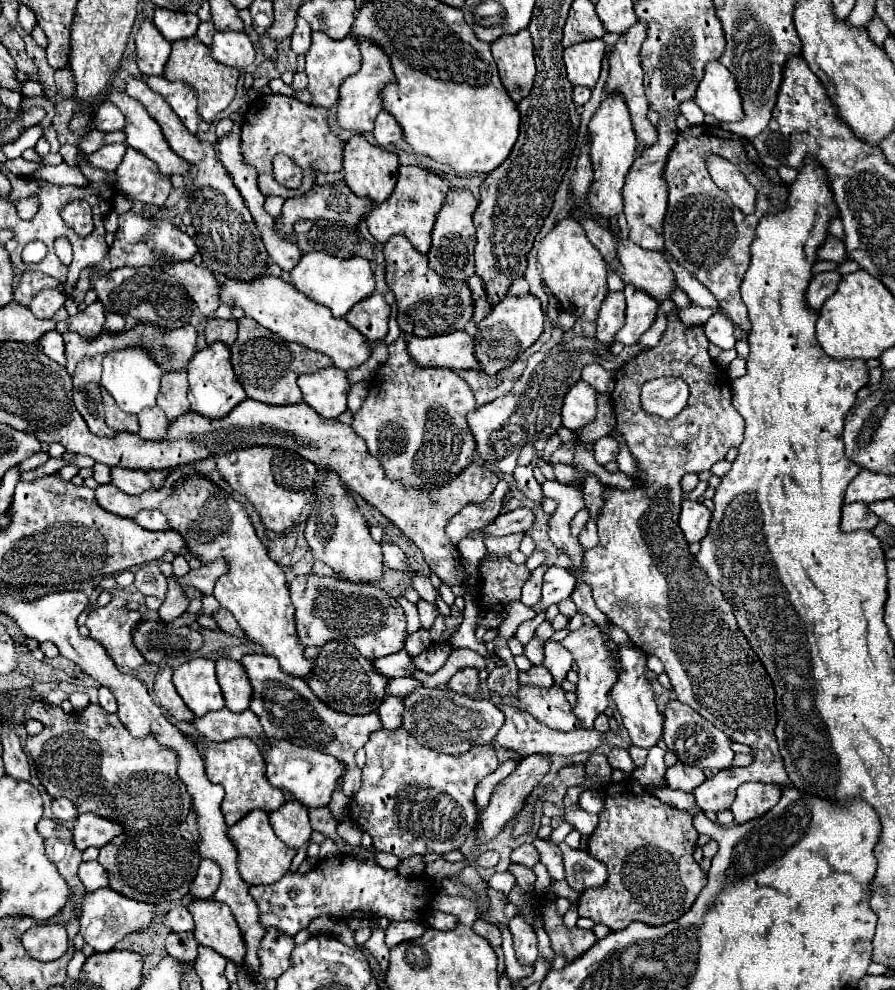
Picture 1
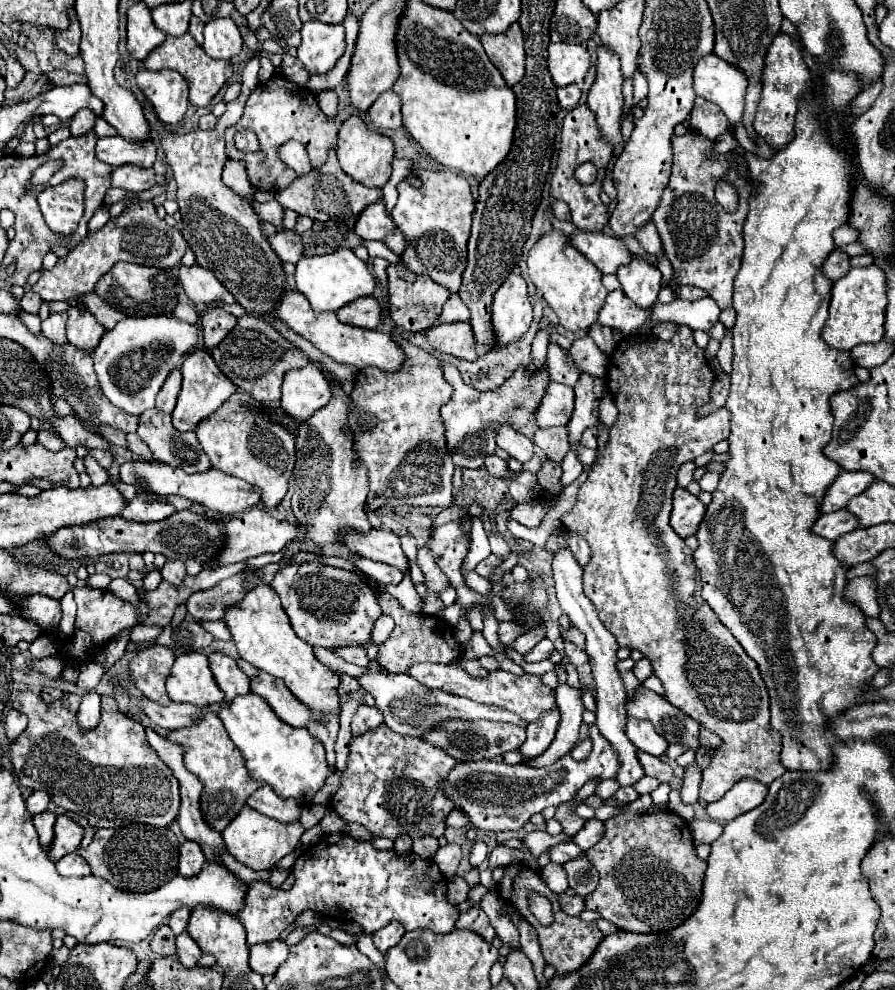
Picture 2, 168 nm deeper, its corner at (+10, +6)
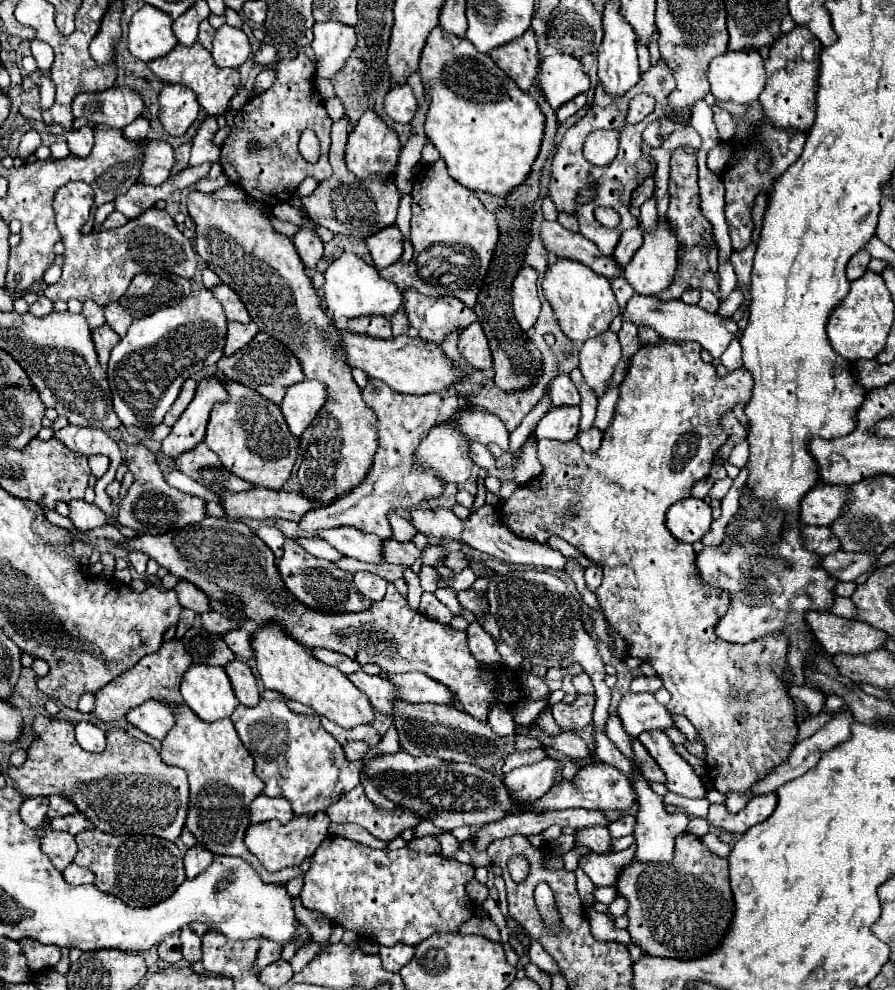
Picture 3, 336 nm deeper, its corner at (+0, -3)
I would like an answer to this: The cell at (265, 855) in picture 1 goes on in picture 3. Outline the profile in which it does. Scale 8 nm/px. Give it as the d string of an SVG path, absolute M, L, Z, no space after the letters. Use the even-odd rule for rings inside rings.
M317 812L315 816L295 816L291 824L279 824L277 820L269 820L263 824L251 824L245 832L245 846L251 854L259 858L259 862L269 870L269 872L279 872L287 866L297 866L305 858L313 856L317 846L327 838L327 826L329 826L329 816L325 812Z

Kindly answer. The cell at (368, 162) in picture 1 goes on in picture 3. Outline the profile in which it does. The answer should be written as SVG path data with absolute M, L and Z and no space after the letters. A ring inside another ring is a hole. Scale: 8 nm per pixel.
M365 112L353 132L349 134L347 148L345 148L345 162L349 172L353 172L359 180L365 180L373 174L395 174L395 166L399 162L399 138L397 134L375 114L375 112Z

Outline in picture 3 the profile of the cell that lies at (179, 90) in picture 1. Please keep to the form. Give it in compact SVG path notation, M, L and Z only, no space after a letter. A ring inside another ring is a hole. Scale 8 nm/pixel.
M163 84L159 92L159 120L171 136L183 136L197 120L199 102L183 84Z

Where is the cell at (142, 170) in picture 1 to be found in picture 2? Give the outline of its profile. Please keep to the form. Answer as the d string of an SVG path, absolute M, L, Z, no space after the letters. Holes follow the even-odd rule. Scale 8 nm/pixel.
M133 165L117 167L111 173L111 187L119 187L125 191L145 191L155 185L155 171L153 169L141 169Z

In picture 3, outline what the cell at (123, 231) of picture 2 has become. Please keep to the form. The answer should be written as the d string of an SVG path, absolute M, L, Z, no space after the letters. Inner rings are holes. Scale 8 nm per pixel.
M71 182L59 188L53 200L55 222L62 236L65 252L63 274L59 282L47 286L45 296L53 302L57 300L93 300L99 306L115 302L127 290L131 278L139 272L147 274L167 274L173 272L183 278L191 278L197 268L197 254L191 242L175 228L173 218L165 210L149 208L141 216L129 220L125 226L115 230L83 234L81 228L87 223L88 214L94 205L94 192L83 182Z

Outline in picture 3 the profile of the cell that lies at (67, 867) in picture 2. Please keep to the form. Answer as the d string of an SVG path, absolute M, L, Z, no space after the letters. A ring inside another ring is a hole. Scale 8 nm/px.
M69 864L63 872L63 878L73 884L73 886L79 886L79 884L91 884L95 880L93 872L83 868L83 866L77 866L77 864Z

